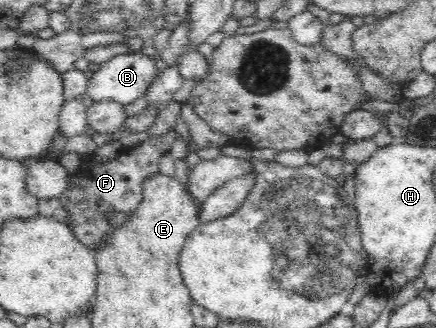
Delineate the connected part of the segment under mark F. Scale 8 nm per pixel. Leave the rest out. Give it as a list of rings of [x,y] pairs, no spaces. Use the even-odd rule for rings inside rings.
[[[172,129],[165,134],[151,136],[146,142],[138,143],[138,146],[120,151],[118,156],[107,162],[93,162],[93,153],[82,158],[75,171],[79,181],[74,185],[69,184],[59,197],[60,205],[68,211],[68,225],[82,244],[93,249],[102,247],[106,237],[110,237],[110,232],[114,231],[106,214],[110,211],[133,212],[141,204],[145,179],[160,172],[160,158],[171,149],[176,137],[179,134]]]

